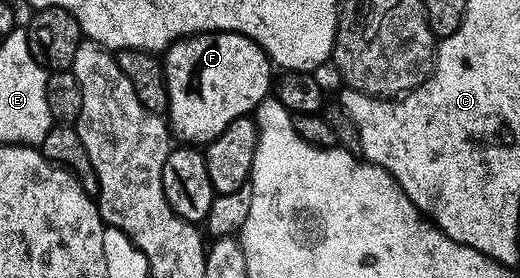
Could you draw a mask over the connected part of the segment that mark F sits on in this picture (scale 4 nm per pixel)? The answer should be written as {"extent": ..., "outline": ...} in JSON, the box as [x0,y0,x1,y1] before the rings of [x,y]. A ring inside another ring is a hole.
{"extent":[164,33,272,147],"outline":[[[195,33],[192,37],[181,38],[165,50],[164,68],[170,104],[168,128],[175,138],[183,137],[186,140],[183,142],[194,147],[205,146],[216,139],[216,135],[220,135],[220,131],[224,131],[232,119],[253,114],[272,89],[270,58],[261,45],[239,33]]]}

